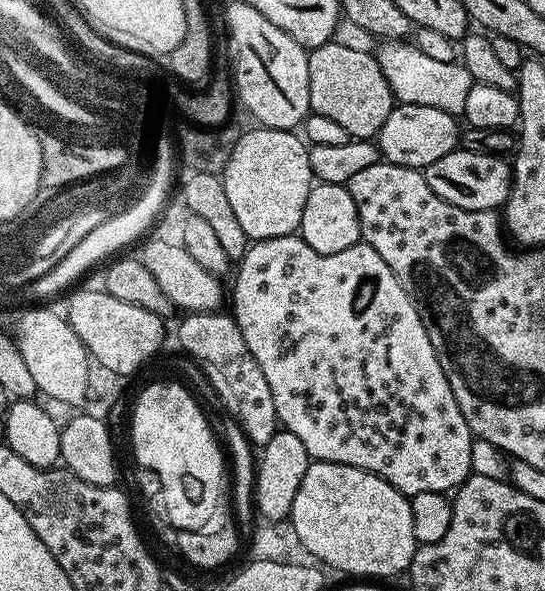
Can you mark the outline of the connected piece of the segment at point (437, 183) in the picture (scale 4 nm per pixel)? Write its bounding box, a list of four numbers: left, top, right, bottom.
[423,148,515,210]

